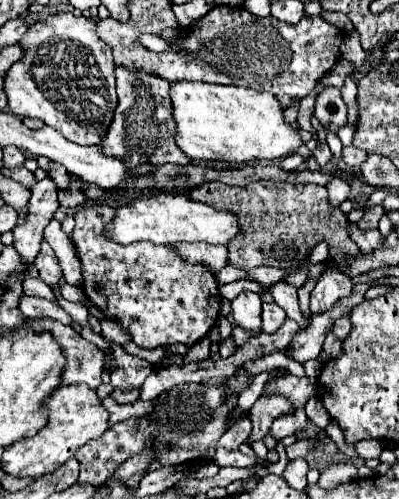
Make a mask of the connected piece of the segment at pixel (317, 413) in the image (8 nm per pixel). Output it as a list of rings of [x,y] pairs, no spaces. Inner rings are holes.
[[[313,397],[313,399],[307,403],[305,413],[307,413],[309,421],[311,421],[311,423],[315,423],[321,431],[327,427],[327,423],[329,423],[329,415],[327,415],[325,407],[319,403],[319,399],[317,399],[317,397]]]

